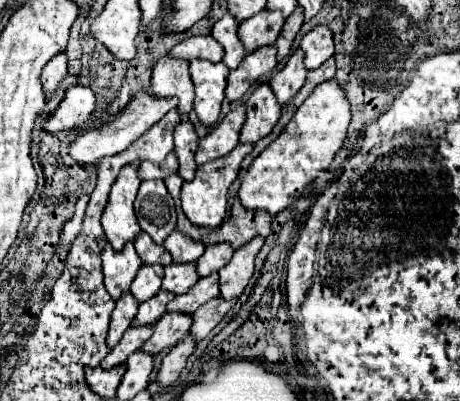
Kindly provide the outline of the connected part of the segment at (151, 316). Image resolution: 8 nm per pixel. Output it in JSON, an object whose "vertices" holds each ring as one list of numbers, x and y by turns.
{"vertices":[[161,289,155,297,151,297,151,299,147,299,145,303,139,305,139,311,137,311,137,315,135,315,135,319,133,319,131,325,139,327,139,325,153,325,153,323,157,323,159,317,167,311,165,305,167,305,173,297,175,297,173,293,167,293,167,291]]}

